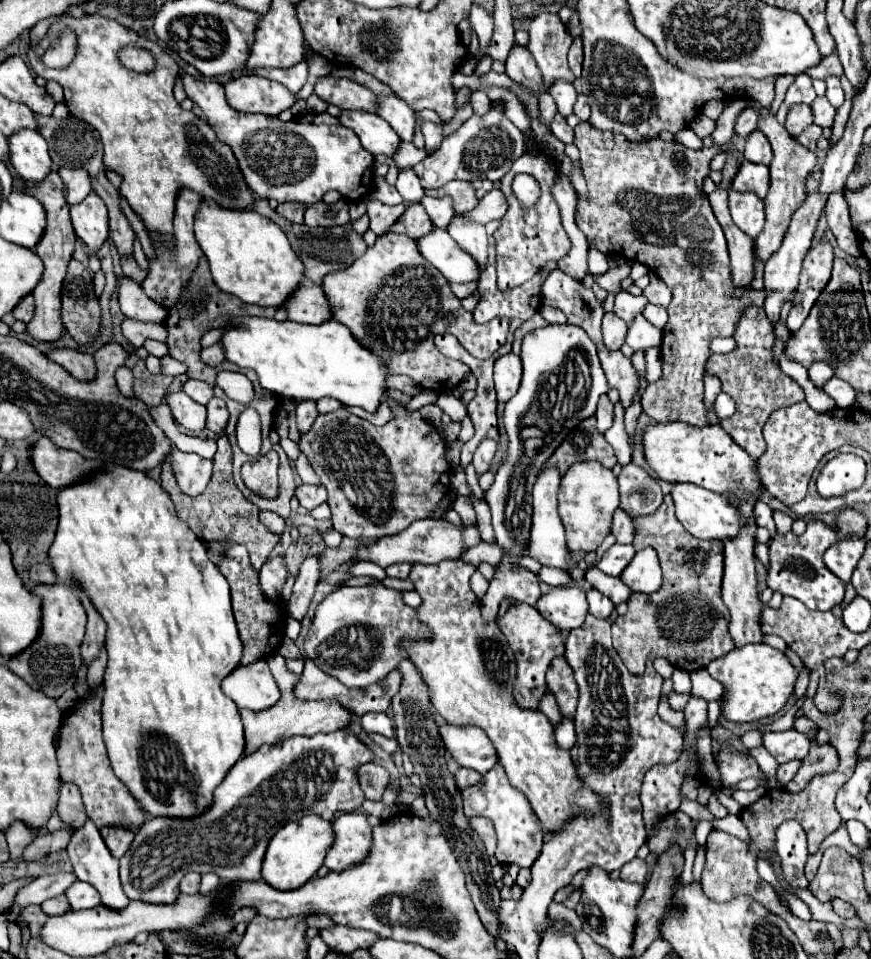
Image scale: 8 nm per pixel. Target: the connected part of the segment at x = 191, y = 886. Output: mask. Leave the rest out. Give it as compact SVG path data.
M187 873L181 879L181 893L185 893L185 895L197 893L199 891L199 881L201 881L201 875L199 873Z

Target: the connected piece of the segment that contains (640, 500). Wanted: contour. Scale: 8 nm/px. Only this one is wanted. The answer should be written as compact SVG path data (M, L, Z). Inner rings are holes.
M629 463L621 469L619 489L621 509L627 511L631 517L649 515L651 511L657 511L663 501L663 493L657 479L635 463Z

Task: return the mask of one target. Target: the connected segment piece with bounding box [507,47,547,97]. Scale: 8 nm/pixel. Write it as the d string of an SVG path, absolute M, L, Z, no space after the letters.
M513 47L509 57L507 57L507 75L527 87L529 91L533 91L535 97L539 97L541 93L547 91L547 87L543 85L543 77L541 71L535 65L535 59L531 59L531 53L527 53L527 47Z

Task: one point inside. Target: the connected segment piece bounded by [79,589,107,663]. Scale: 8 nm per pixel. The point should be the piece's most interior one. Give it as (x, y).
(96, 627)

